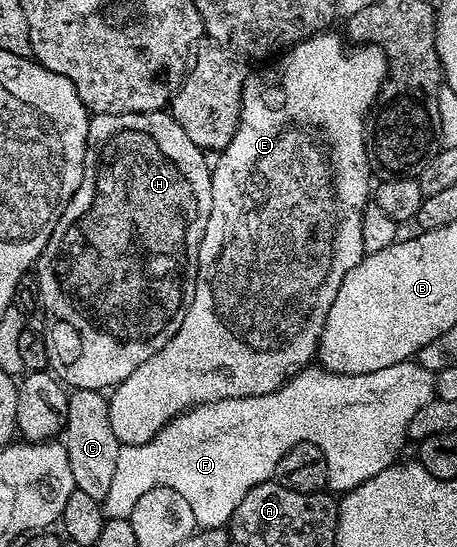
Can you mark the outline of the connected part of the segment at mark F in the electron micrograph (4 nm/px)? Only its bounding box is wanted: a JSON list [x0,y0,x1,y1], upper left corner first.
[101,359,435,529]

